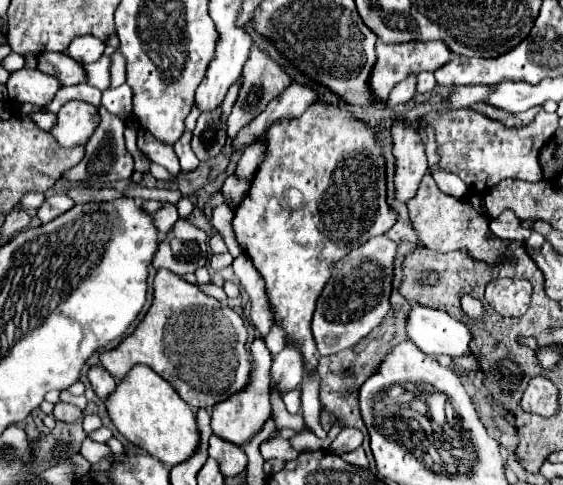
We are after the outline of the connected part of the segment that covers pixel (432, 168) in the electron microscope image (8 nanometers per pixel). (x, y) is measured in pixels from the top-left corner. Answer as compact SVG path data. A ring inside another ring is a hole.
M433 126L425 128L425 136L427 136L427 158L429 158L429 174L433 176L437 188L449 196L455 198L463 198L468 195L468 187L459 180L457 174L453 172L445 172L439 164L439 154L437 154L437 146L435 146L435 134L433 134Z

